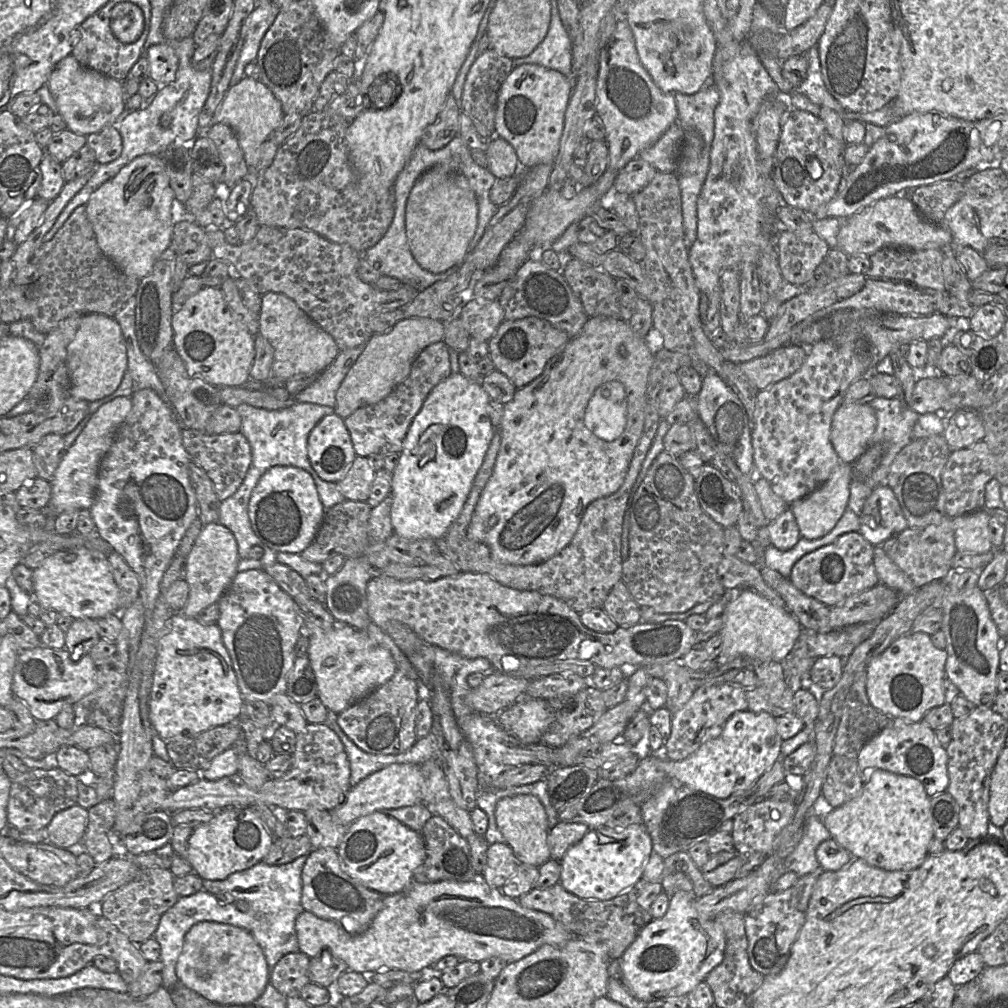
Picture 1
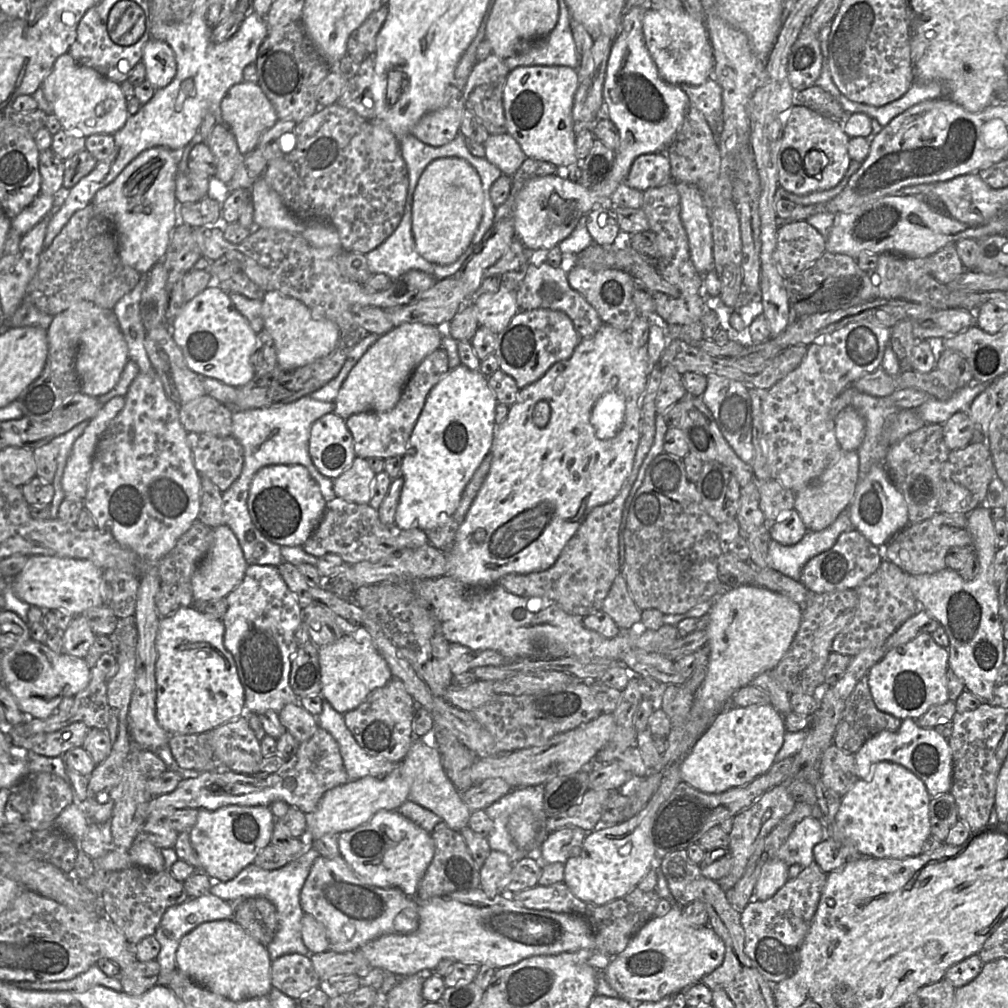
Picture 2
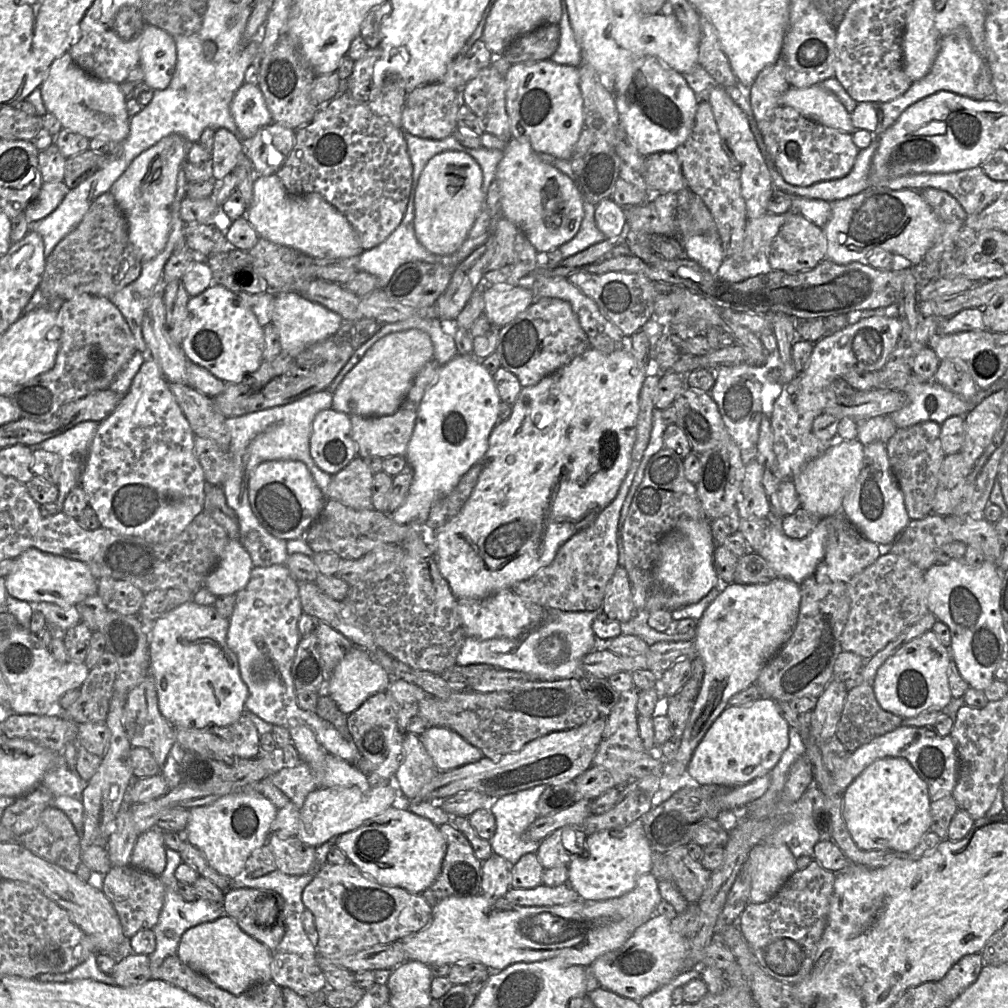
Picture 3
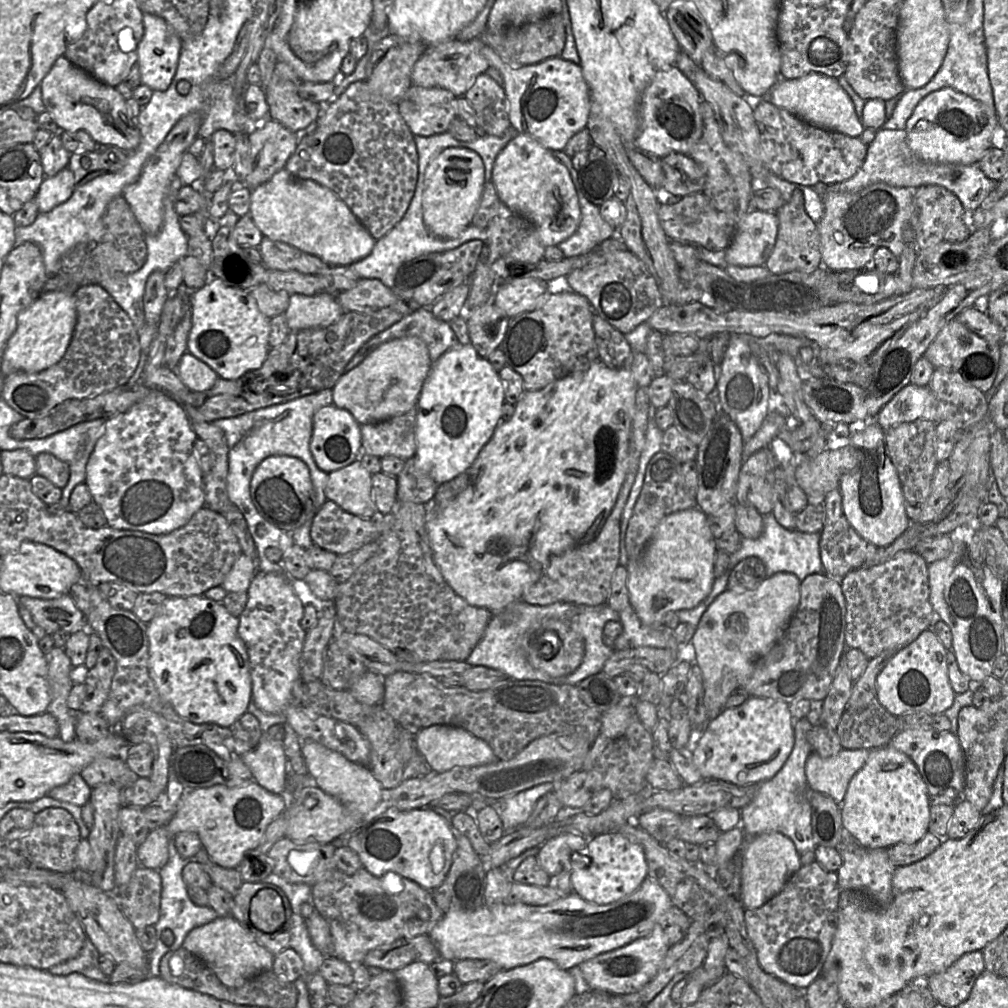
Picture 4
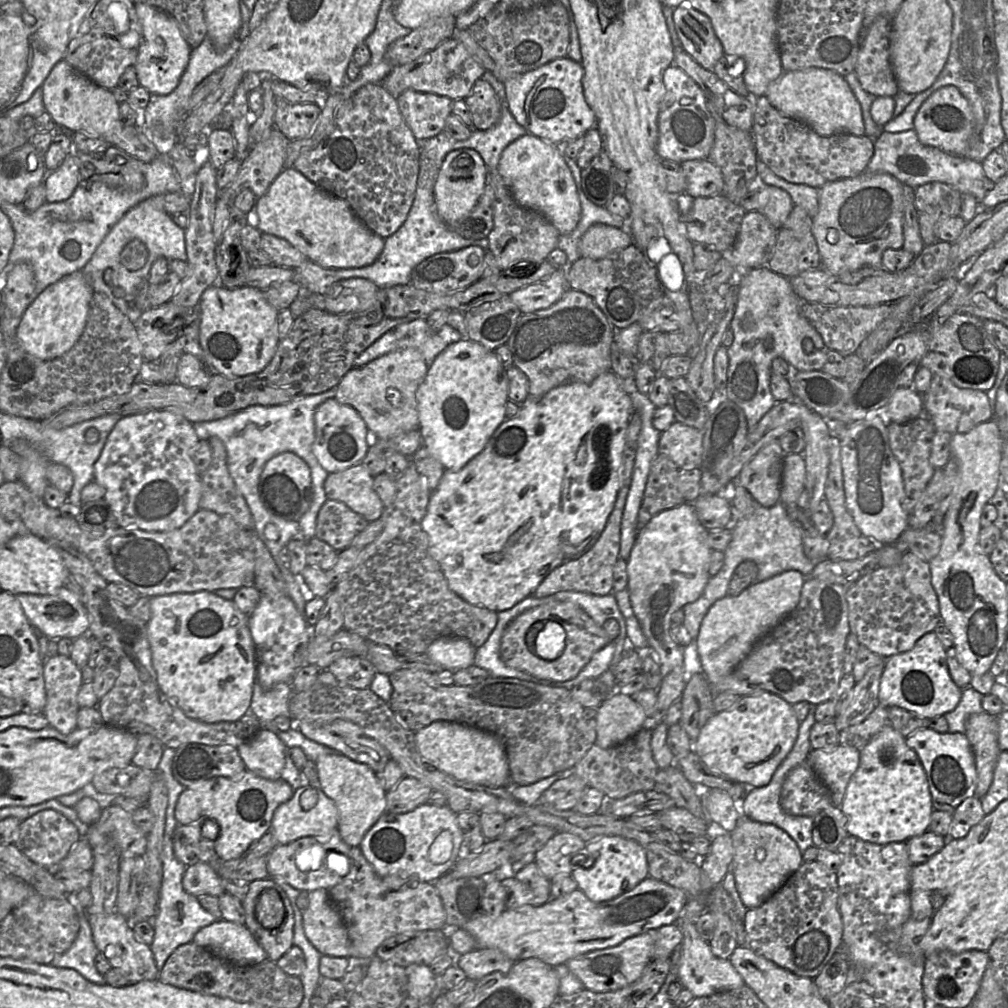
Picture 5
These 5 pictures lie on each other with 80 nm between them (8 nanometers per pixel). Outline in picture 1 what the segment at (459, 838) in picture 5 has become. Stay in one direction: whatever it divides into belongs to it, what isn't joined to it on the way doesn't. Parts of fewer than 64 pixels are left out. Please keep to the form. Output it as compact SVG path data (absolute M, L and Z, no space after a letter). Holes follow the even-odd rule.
M374 812L351 823L336 850L350 877L383 896L408 887L414 871L426 858L421 834L384 812Z

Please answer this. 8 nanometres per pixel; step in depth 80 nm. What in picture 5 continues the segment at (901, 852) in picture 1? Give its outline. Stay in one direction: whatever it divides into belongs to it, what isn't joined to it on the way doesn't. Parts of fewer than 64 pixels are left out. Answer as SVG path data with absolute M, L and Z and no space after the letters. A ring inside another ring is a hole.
M891 725L883 727L860 751L859 766L849 780L840 809L846 817L848 835L875 844L906 842L929 830L934 808L925 770L916 752L907 746L906 738Z

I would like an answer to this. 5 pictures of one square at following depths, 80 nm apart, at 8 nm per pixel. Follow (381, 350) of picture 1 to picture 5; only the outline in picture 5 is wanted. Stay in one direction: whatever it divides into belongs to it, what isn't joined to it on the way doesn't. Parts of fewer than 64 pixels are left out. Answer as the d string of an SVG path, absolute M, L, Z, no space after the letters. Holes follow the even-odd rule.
M405 348L382 355L361 367L352 367L336 388L336 400L352 406L362 417L371 437L388 439L419 428L417 391L424 381L429 367L422 352Z

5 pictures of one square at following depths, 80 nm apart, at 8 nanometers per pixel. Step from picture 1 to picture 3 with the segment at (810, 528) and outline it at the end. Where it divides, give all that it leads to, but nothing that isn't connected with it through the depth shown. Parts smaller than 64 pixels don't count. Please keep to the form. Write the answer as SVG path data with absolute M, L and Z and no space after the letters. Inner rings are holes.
M857 439L844 440L809 462L793 478L801 508L816 514L822 519L841 512L843 499L855 484L863 467L863 447Z

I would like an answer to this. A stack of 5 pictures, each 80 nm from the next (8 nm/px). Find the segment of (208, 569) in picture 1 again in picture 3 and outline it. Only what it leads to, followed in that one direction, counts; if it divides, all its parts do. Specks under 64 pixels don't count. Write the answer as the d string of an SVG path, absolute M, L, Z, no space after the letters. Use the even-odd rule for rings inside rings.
M230 538L204 588L216 597L236 594L247 586L253 568L250 554L238 539Z

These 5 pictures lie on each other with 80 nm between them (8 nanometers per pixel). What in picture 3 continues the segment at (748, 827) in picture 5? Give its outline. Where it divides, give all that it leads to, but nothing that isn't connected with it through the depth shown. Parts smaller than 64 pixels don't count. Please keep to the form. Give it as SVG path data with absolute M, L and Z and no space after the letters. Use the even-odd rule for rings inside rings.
M756 844L747 858L751 874L750 903L770 900L797 870L796 860L784 844Z

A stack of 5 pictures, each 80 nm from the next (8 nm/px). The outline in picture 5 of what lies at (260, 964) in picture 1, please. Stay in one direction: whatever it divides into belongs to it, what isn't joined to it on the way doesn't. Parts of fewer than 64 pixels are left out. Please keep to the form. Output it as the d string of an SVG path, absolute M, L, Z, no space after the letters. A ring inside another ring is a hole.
M223 918L197 931L192 942L242 966L255 965L269 959L245 925Z

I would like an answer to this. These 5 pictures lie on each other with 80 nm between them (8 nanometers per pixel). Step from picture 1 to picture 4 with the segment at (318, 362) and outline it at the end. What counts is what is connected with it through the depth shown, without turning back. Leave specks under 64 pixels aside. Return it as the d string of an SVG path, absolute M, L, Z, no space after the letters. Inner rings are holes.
M320 293L312 296L292 294L285 311L290 331L310 327L327 327L337 322L344 314L337 295Z

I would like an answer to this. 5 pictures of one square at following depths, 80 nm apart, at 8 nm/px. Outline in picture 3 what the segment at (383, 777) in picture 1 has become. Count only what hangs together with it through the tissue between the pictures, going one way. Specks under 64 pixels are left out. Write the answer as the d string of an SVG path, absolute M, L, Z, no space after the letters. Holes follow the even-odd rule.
M393 782L373 785L366 792L356 786L318 788L307 795L304 805L299 809L299 830L294 837L315 848L336 840L340 835L362 827L368 820L393 807L398 794L400 792Z

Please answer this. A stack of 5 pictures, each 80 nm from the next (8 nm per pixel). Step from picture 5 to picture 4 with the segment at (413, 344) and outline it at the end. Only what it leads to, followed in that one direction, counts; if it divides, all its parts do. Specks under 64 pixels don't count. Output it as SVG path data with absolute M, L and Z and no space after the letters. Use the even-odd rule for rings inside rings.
M422 307L364 343L346 365L344 373L360 364L383 343L407 336L417 336L426 343L432 363L460 343L448 322L435 317L429 307Z

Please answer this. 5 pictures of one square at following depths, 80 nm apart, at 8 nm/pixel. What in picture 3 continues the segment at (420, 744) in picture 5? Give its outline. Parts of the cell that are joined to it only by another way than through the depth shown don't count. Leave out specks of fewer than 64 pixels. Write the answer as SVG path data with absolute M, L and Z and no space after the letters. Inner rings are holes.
M430 727L420 738L439 772L458 768L484 757L479 748L449 728Z

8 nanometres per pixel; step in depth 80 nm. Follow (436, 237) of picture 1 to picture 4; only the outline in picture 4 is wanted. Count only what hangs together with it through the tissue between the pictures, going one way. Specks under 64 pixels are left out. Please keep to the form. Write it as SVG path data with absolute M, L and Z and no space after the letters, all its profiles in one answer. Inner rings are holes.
M465 148L444 149L428 165L422 197L423 221L427 229L442 239L457 238L466 230L480 205L485 187L485 167L475 151Z

